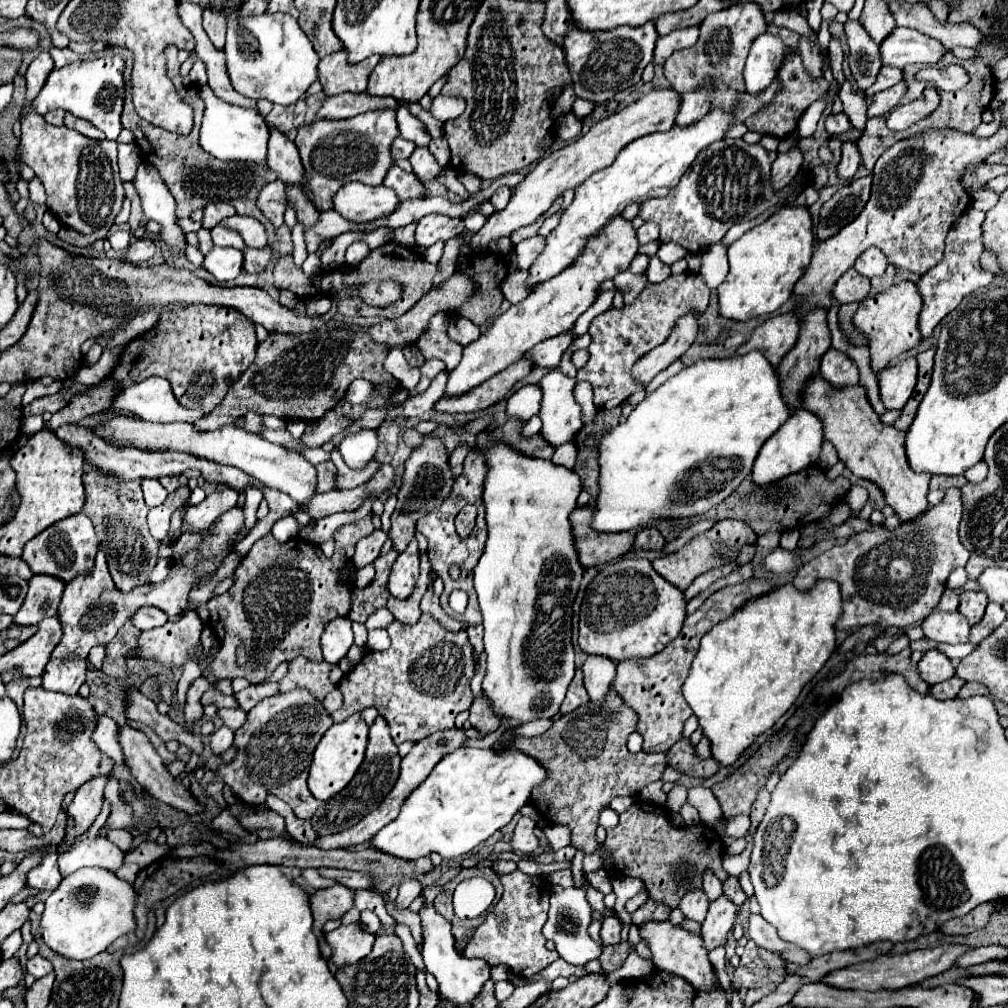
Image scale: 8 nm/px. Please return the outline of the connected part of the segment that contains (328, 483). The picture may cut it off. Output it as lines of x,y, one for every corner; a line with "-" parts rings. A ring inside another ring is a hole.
333,461
319,463
319,465
315,465
315,469
317,469
317,491
321,491
321,493
331,491
335,485
335,473
337,473

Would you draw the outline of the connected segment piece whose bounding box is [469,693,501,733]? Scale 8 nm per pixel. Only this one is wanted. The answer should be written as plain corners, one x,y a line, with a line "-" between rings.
481,693
473,701
473,707
469,709
469,713
471,713
469,723
483,733
491,733
491,731
499,729
499,725
501,725
501,719
497,719
497,715
493,715
489,711
489,703
485,703
485,693

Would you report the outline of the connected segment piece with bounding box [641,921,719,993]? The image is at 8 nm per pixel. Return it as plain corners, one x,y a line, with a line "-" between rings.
649,921
641,925
641,937
649,943
649,949
653,953
653,963
661,971
669,971
673,975
681,975
685,981
691,983
695,991
707,991
719,985
719,979
715,975
715,969
709,961
709,953
703,947
703,939
685,931
679,925
671,925
669,921

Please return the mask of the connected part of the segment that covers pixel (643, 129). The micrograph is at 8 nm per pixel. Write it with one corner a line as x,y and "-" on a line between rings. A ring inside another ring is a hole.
655,89
647,95
643,95
639,101
627,105
623,111
617,111
617,113
609,115
607,119
601,119
579,139
541,157
535,163
535,167
527,173
527,177
515,187
507,207
501,211
495,211
491,217
487,217
487,223
471,237
473,251
477,251
477,253
487,251
491,241
499,241
501,237
511,237
511,233
517,231
519,227
537,221
553,205
553,201
559,199
567,189
579,187
585,179
589,179
589,175
611,165
615,161
615,157
619,155
619,151
627,143
631,143
643,135
655,133
655,131
671,129
675,123
677,111
679,111
679,101
681,101
681,95
675,93
673,89

